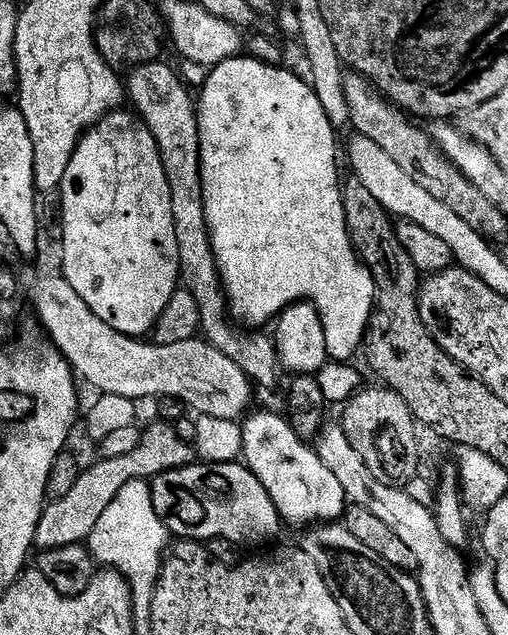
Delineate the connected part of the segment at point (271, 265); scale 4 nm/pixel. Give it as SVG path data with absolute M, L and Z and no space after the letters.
M236 56L212 67L208 78L199 90L197 102L197 123L199 124L199 148L201 149L201 179L203 180L203 202L207 212L207 228L211 232L211 248L215 252L217 267L221 273L221 284L225 288L225 297L229 303L230 315L242 327L265 328L265 325L280 318L281 313L294 306L296 302L309 302L323 320L323 332L327 336L327 352L334 362L349 362L352 354L362 349L365 330L369 327L369 318L377 300L377 289L371 272L361 263L351 244L347 232L347 220L343 212L342 175L337 175L337 134L338 131L327 120L319 96L315 96L312 85L304 77L292 74L289 70L280 70L280 65L261 62L252 56Z

